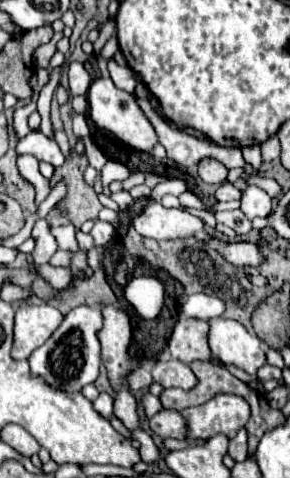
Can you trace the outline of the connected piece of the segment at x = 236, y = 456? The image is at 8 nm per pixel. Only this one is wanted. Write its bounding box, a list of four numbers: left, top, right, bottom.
[227,428,248,462]

